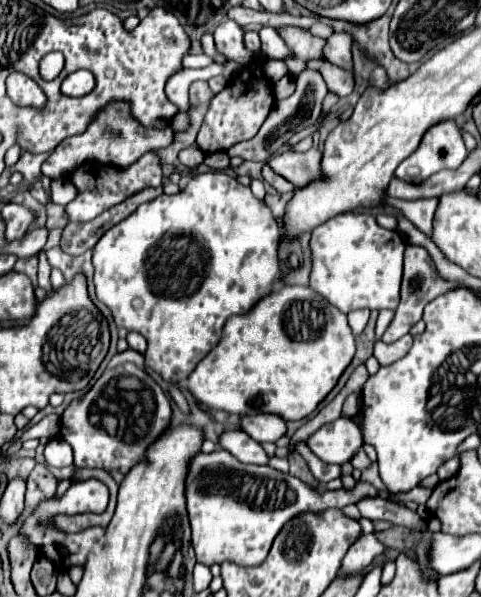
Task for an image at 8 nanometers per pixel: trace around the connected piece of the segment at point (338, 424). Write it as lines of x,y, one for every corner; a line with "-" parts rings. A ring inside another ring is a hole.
337,418
321,426
311,438
307,438
309,448
327,464
349,462
363,446
363,436
351,418

